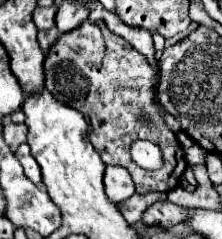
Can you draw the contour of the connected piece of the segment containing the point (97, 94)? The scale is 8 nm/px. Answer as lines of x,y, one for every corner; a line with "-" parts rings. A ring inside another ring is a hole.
84,21
80,27
62,33
58,37
58,41
48,49
46,59
44,59
44,85
46,89
64,105
74,107
76,111
80,111
88,125
88,137
94,145
94,149
98,151
98,155
102,157
102,161
106,165
120,165
126,167
128,173
134,179
136,185
136,193
152,193
152,191
170,191
174,189
180,179
182,173
186,169
186,161
184,161
184,153
182,147
178,147
178,139
176,135
166,127
166,123
162,121
158,109
152,105
154,101
154,93
152,93
152,85
154,85
154,69
148,65
146,57
140,55
128,41
124,41
122,37
114,35
112,31
108,31
105,24
92,23
92,21
-
136,139
148,139
152,143
156,143
162,151
162,173
154,173
154,171
146,171
142,167
138,167
130,155
130,145

